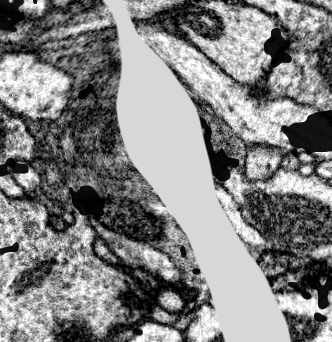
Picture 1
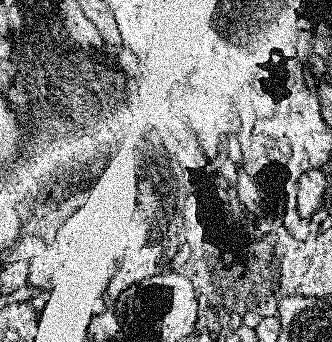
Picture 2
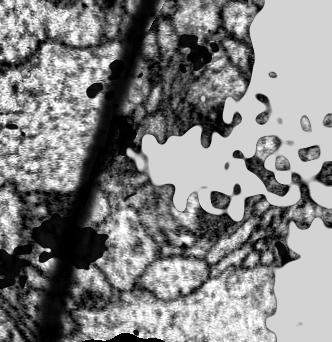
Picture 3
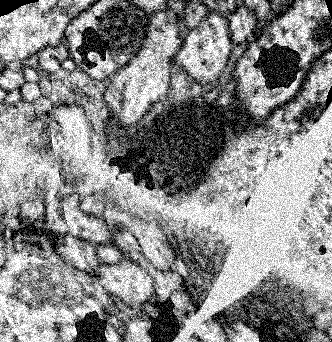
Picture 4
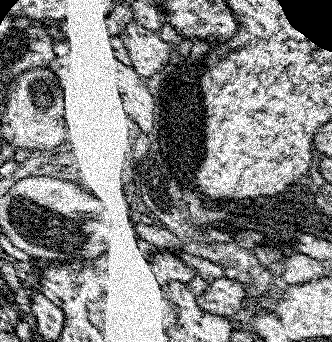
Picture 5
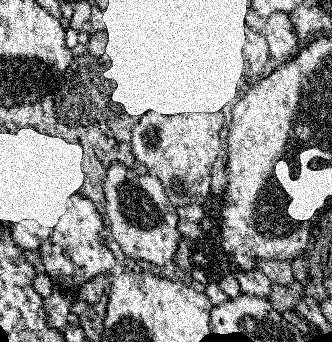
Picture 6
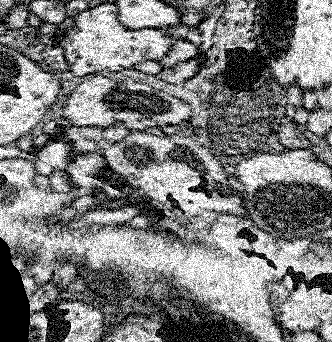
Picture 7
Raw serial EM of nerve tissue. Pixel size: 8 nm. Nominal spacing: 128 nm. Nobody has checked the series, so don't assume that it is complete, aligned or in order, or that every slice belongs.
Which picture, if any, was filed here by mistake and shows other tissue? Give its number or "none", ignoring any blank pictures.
1

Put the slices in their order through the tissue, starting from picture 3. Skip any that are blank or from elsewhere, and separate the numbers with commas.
3, 5, 4, 2, 7, 6

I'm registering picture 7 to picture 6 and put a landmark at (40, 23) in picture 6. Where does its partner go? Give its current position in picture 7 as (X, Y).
(315, 63)

